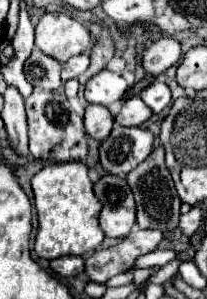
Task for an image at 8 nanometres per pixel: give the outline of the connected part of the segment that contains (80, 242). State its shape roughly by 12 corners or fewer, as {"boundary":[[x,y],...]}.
{"boundary":[[81,161],[31,179],[41,259],[89,255],[101,203]]}

